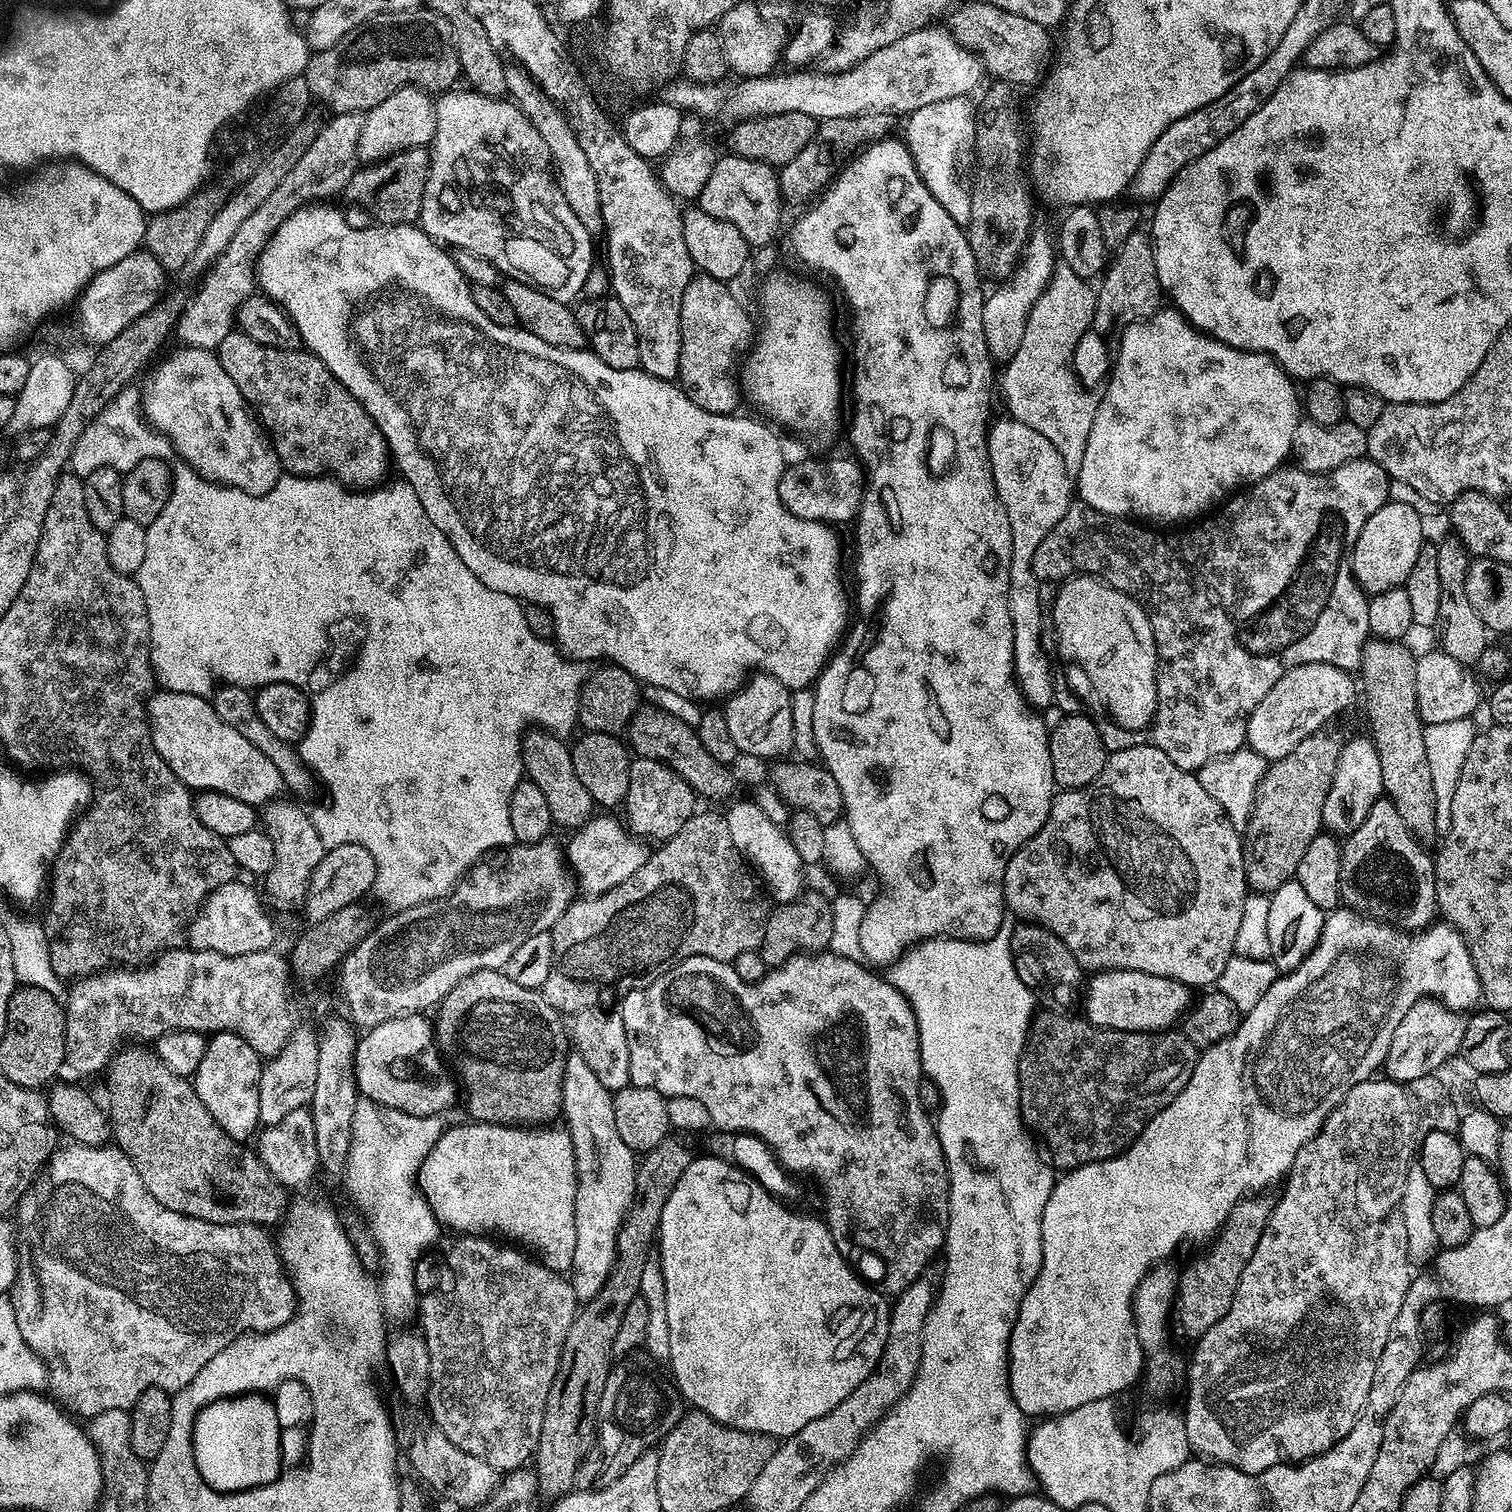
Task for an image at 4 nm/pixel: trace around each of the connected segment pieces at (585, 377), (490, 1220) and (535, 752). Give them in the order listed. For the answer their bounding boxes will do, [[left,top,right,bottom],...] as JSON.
[[254,202,850,702],[418,1123,576,1273],[522,730,594,830]]

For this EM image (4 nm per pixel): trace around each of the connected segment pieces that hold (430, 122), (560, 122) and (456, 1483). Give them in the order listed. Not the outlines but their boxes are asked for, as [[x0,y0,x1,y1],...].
[[356,88,436,162],[506,66,604,234],[394,1422,500,1510]]

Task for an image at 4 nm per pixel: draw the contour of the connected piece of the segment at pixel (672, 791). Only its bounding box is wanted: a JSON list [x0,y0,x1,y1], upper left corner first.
[622,759,698,842]

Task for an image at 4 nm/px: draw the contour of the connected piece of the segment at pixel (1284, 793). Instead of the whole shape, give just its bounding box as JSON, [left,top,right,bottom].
[1242,730,1345,893]

